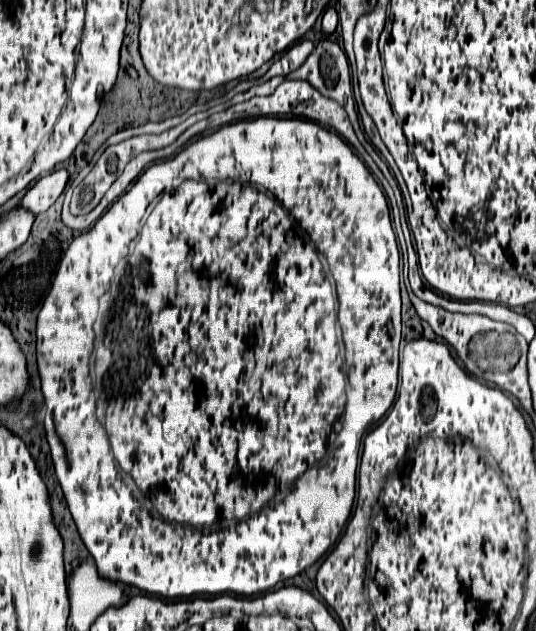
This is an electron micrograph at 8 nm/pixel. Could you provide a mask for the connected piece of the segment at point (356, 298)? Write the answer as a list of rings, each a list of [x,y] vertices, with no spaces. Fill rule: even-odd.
[[[264,116],[252,119],[240,119],[234,123],[230,123],[230,125],[224,125],[224,127],[220,127],[218,131],[214,131],[212,135],[199,137],[196,142],[194,142],[194,145],[197,145],[197,151],[199,148],[198,146],[200,146],[201,155],[189,155],[189,151],[184,149],[177,154],[177,157],[175,156],[173,159],[171,158],[156,163],[152,165],[152,167],[148,167],[148,169],[138,177],[138,181],[132,185],[131,189],[122,195],[120,199],[118,199],[118,201],[116,201],[112,207],[96,221],[96,225],[94,225],[90,231],[78,235],[78,237],[70,243],[70,247],[68,247],[64,259],[60,261],[60,267],[58,267],[58,273],[56,273],[56,277],[54,277],[52,289],[50,289],[48,297],[44,299],[44,305],[42,305],[40,313],[38,313],[38,323],[36,323],[36,359],[38,359],[38,375],[40,375],[40,381],[42,381],[42,395],[44,395],[44,403],[50,405],[50,409],[52,409],[54,429],[56,429],[56,435],[58,435],[62,447],[64,447],[62,459],[60,459],[60,457],[58,457],[58,459],[52,457],[52,461],[54,461],[54,465],[56,465],[56,471],[58,471],[56,477],[58,477],[58,483],[60,483],[60,487],[62,487],[62,491],[64,491],[64,499],[66,499],[68,509],[70,509],[70,513],[72,513],[72,519],[74,519],[74,523],[76,523],[76,527],[78,527],[78,533],[80,533],[80,537],[82,537],[86,549],[88,549],[90,555],[94,557],[94,561],[96,561],[96,565],[98,565],[98,571],[102,571],[102,575],[106,575],[106,579],[122,581],[122,583],[134,585],[134,587],[138,587],[138,589],[142,589],[142,591],[148,591],[148,593],[152,593],[152,595],[162,595],[162,597],[168,597],[168,599],[172,599],[172,597],[190,597],[190,595],[220,595],[220,593],[238,593],[238,595],[254,595],[254,593],[262,593],[262,591],[266,591],[266,589],[272,589],[278,581],[290,579],[290,577],[296,577],[298,573],[302,573],[306,567],[310,567],[312,563],[316,563],[316,561],[318,561],[318,559],[320,559],[320,557],[322,557],[322,555],[338,541],[338,537],[340,537],[344,525],[346,525],[348,519],[350,519],[356,497],[358,447],[360,447],[362,437],[364,437],[370,425],[379,422],[381,418],[387,414],[390,405],[392,405],[396,399],[399,383],[399,348],[402,331],[400,282],[401,275],[403,280],[404,276],[402,274],[401,251],[397,236],[394,235],[394,229],[392,229],[388,201],[384,191],[382,191],[380,185],[374,181],[374,177],[370,175],[370,171],[368,171],[364,162],[352,153],[350,145],[348,145],[338,133],[332,133],[332,131],[328,131],[328,129],[320,127],[318,123],[312,123],[312,121],[308,119],[298,119],[298,117],[292,116]],[[144,187],[176,187],[176,189],[164,189],[164,191],[160,191],[160,193],[158,193],[158,191],[154,191],[154,193],[152,193],[152,191],[150,191],[150,193],[146,191],[146,193],[144,193],[144,191],[142,191]],[[268,193],[286,193],[286,207],[284,207],[276,197],[272,197],[272,195],[268,195]],[[156,197],[160,197],[158,205],[152,209],[150,217],[146,217],[146,221],[144,221],[142,227],[140,227],[140,221],[144,219],[144,215],[146,215],[146,211],[148,211],[148,205],[150,205]],[[302,229],[304,229],[310,237],[302,237],[302,235],[304,235]],[[319,253],[322,253],[322,255],[328,259],[328,263],[330,263],[329,269],[325,268],[325,265],[322,265],[322,257],[318,256],[320,255]],[[122,259],[124,259],[124,273],[122,273],[122,275],[114,275],[114,269],[116,269],[116,265],[118,265]],[[94,293],[100,293],[100,295],[104,293],[104,295],[102,295],[102,299],[100,299],[98,317],[96,317],[96,321],[94,321],[94,347],[92,347],[92,355],[90,355],[90,351],[86,351],[86,343],[88,343],[86,301],[94,301]],[[144,307],[146,307],[146,311],[148,311],[146,317],[150,319],[150,331],[148,331],[150,335],[148,335],[148,337],[146,337],[146,317],[144,317]],[[138,337],[146,337],[146,339],[144,339],[144,365],[140,365],[140,361],[136,361]],[[134,365],[140,365],[140,379],[134,379]],[[98,421],[104,425],[104,429],[106,429],[106,433],[108,433],[108,441],[110,441],[110,447],[112,447],[114,455],[104,455],[104,431],[100,429],[100,423],[98,423]],[[332,451],[334,451],[334,453],[330,455],[328,463],[322,465],[324,458],[328,458],[328,455]],[[138,489],[142,491],[142,495],[144,495],[146,501],[150,499],[150,507],[144,505],[144,499],[142,499],[142,495],[138,493]]]

